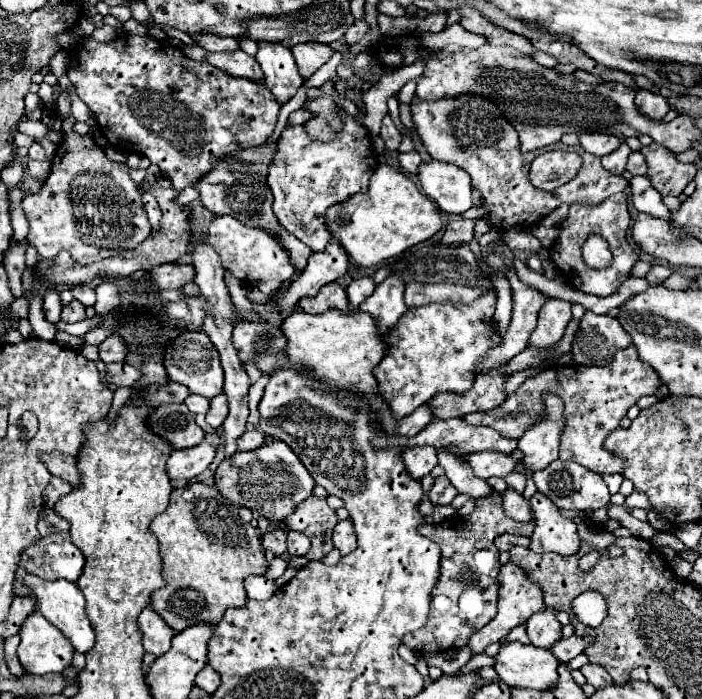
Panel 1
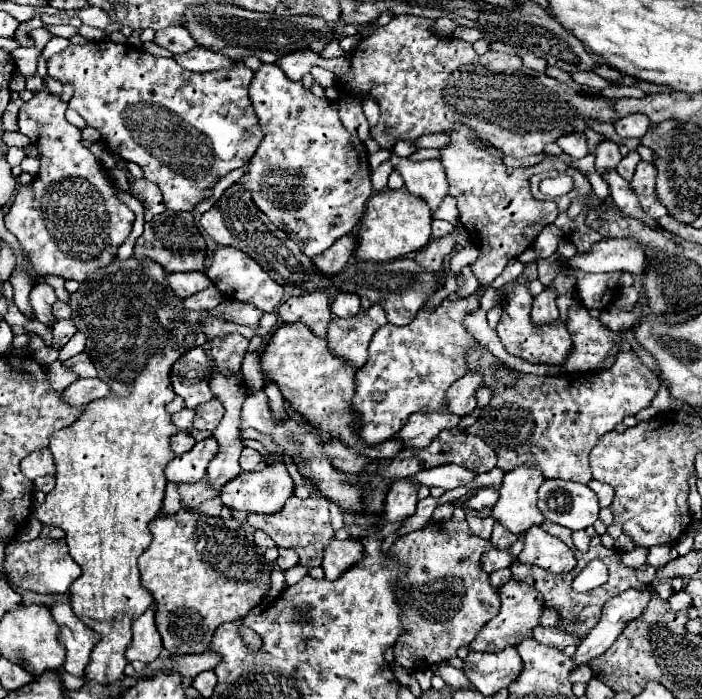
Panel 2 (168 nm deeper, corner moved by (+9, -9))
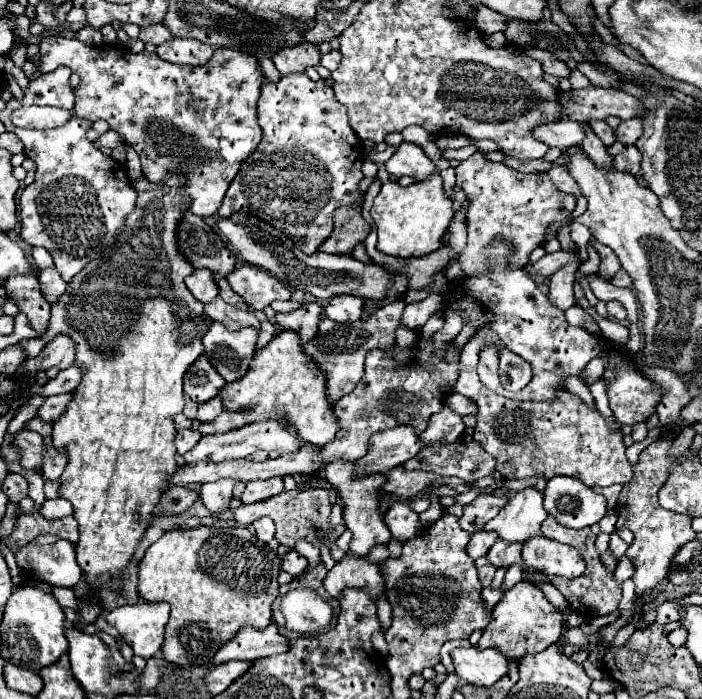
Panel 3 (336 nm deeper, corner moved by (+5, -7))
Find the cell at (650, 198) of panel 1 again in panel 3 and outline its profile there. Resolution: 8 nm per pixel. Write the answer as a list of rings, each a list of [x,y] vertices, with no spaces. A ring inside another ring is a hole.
[[[584,124],[584,130],[586,130],[586,138],[582,140],[582,150],[590,156],[590,160],[594,164],[598,164],[600,168],[610,168],[612,166],[612,156],[608,156],[606,152],[606,146],[598,140],[598,136],[592,132],[592,128],[588,124]]]

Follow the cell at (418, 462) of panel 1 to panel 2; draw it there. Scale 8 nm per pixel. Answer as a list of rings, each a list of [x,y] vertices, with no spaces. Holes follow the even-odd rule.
[[[398,478],[396,482],[390,484],[390,490],[386,494],[386,504],[384,504],[384,516],[388,522],[398,522],[406,520],[408,516],[414,514],[416,510],[416,494],[418,494],[418,484],[412,478]]]

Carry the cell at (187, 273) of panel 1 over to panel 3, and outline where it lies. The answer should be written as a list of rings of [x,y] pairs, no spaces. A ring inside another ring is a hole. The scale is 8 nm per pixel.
[[[196,270],[194,274],[190,274],[188,280],[186,280],[186,286],[192,292],[192,296],[196,300],[200,300],[202,304],[212,302],[220,292],[220,288],[214,280],[214,274],[208,272],[208,270]]]

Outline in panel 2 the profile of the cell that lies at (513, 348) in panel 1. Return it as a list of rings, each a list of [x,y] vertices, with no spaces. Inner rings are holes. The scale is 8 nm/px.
[[[468,370],[460,380],[452,384],[448,390],[448,410],[452,414],[466,416],[476,408],[476,390],[482,388],[482,370]]]

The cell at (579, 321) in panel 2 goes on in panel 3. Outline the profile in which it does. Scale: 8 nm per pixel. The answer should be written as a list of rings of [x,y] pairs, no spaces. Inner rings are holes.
[[[578,304],[566,310],[566,320],[568,320],[568,324],[572,324],[572,326],[582,326],[582,328],[590,330],[592,334],[598,334],[598,332],[600,332],[600,328],[598,328],[598,324],[592,320],[592,316],[590,316],[584,308],[580,308]]]

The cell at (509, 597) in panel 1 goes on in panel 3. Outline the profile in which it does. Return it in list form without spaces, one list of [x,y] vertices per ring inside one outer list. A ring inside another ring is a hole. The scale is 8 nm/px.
[[[522,580],[520,584],[510,588],[496,604],[488,628],[482,630],[478,648],[496,648],[498,652],[504,652],[504,656],[520,660],[526,654],[536,654],[556,644],[560,640],[560,628],[560,612],[546,600],[546,596],[534,584]]]

